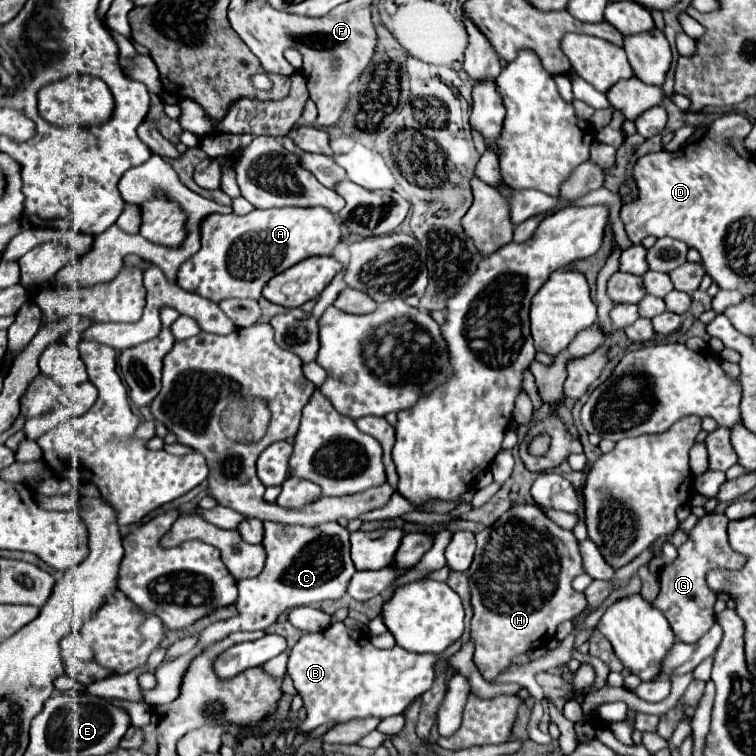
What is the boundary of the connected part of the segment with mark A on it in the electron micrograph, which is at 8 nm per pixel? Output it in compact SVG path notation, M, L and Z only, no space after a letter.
M325 207L253 209L249 215L213 213L203 221L199 253L181 265L177 273L177 285L215 303L227 297L259 299L263 285L271 277L307 257L331 255L333 247L339 243L339 237L341 225Z

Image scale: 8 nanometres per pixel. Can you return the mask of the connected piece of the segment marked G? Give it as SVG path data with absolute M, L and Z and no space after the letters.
M709 513L703 519L699 519L697 525L689 531L689 539L679 547L679 557L671 565L667 565L659 575L661 591L651 605L665 615L677 641L695 643L715 623L713 605L715 605L717 593L709 589L707 573L711 569L737 571L745 565L745 557L735 553L727 543L727 523L729 519L721 513Z

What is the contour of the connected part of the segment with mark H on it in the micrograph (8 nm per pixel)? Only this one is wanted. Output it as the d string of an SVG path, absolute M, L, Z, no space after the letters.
M513 505L493 525L477 533L477 551L471 567L467 569L471 589L471 635L475 639L475 665L485 679L497 677L515 655L525 653L529 647L545 647L561 621L577 617L587 599L571 587L573 577L583 573L577 539L571 531L561 529L537 505Z

